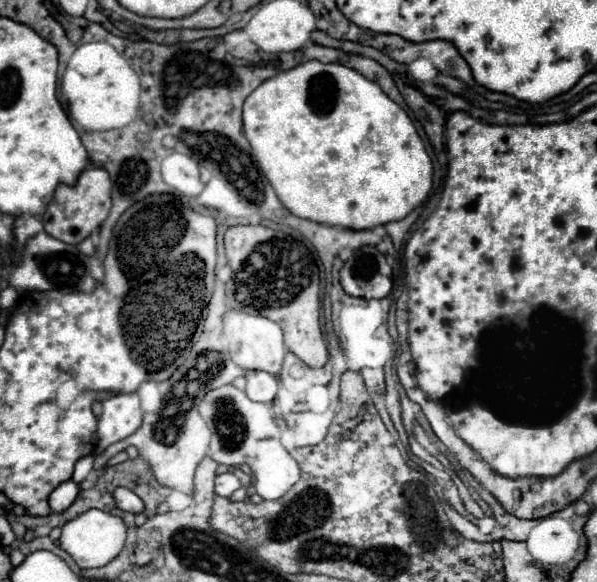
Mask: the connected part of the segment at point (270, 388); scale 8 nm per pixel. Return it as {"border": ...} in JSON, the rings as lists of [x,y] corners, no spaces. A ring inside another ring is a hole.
{"border":[[[249,370],[245,374],[247,378],[247,396],[255,402],[271,402],[277,394],[277,386],[279,380],[267,372],[259,372],[259,370]]]}

